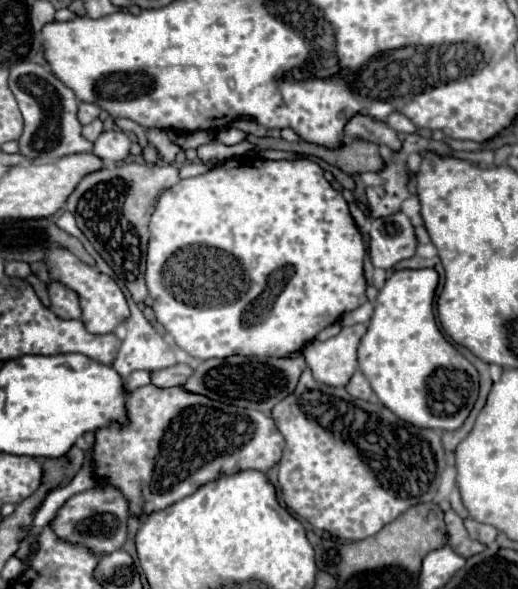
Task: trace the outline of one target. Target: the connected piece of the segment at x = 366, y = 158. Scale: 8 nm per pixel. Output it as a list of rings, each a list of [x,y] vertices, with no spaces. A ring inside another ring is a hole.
[[[247,136],[251,144],[257,148],[277,148],[277,150],[291,150],[297,154],[307,154],[325,160],[327,164],[333,164],[341,168],[345,174],[361,174],[361,172],[379,172],[383,170],[383,158],[379,154],[379,146],[363,140],[347,142],[343,150],[327,150],[325,146],[315,146],[309,142],[287,142],[283,138],[257,138],[257,136]]]

